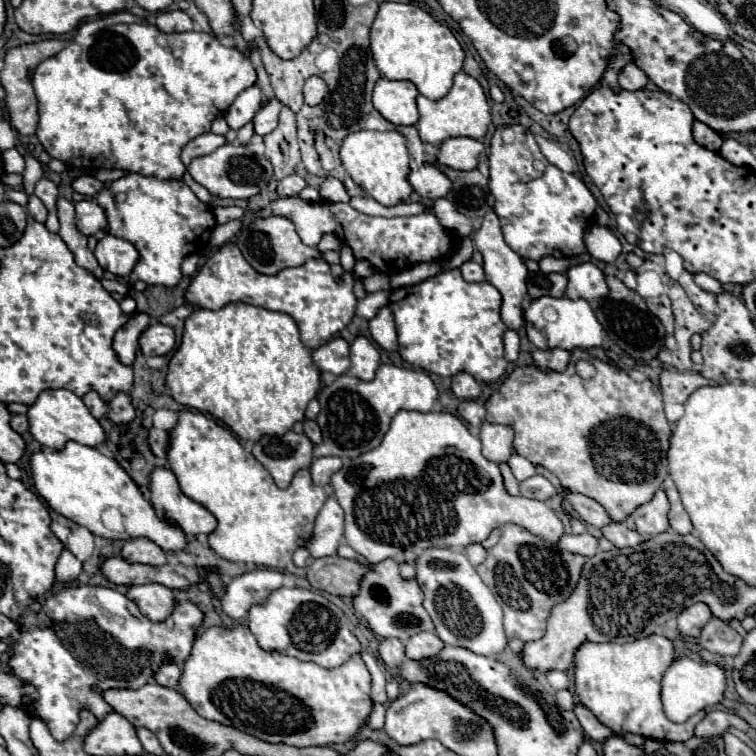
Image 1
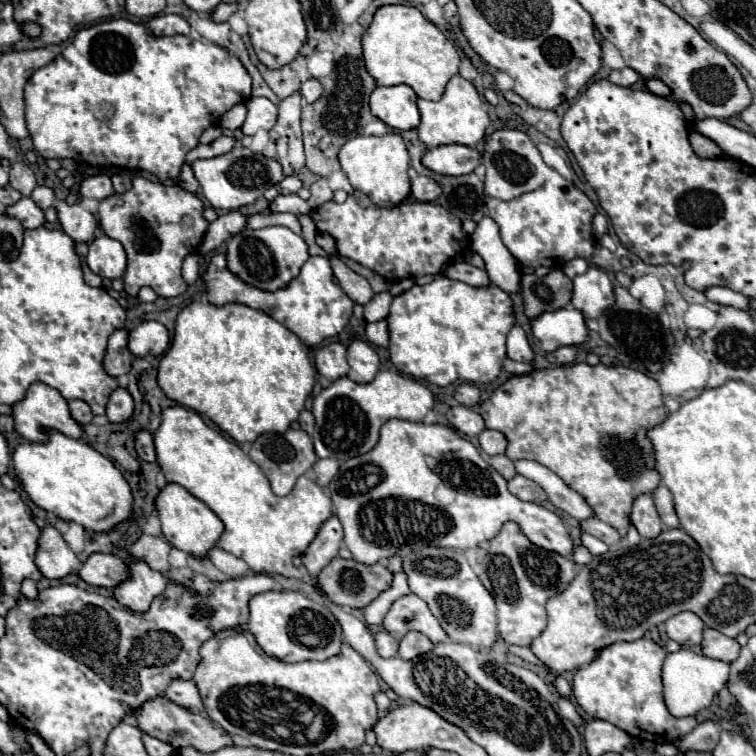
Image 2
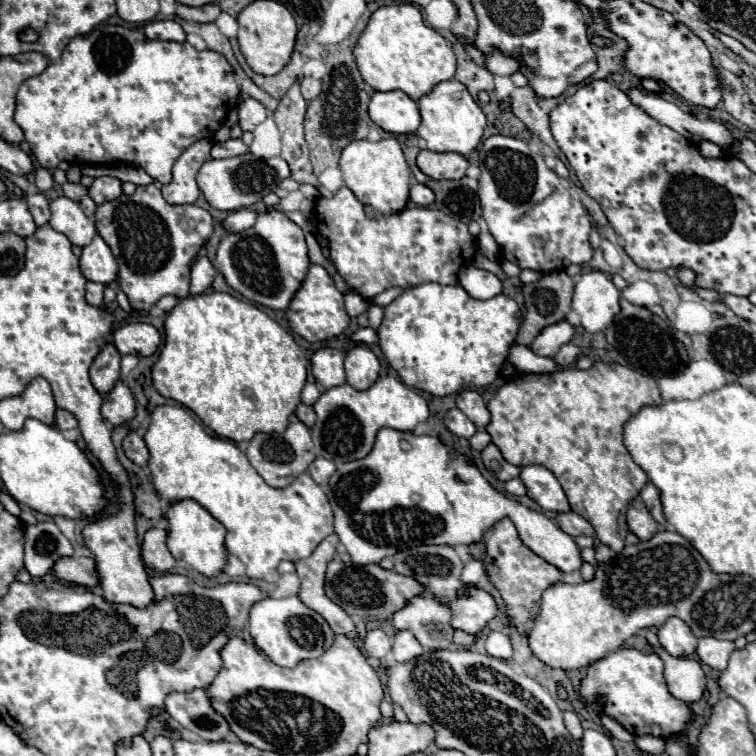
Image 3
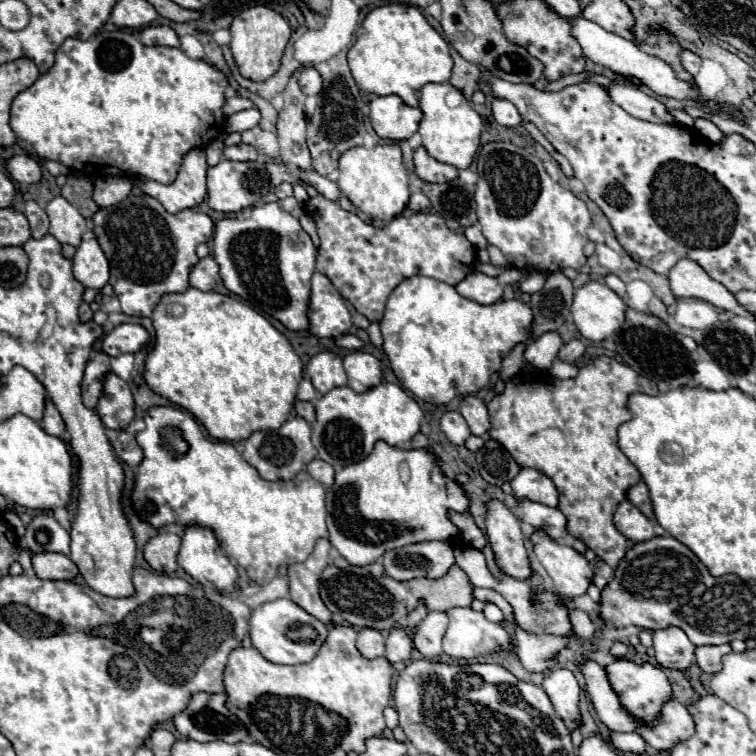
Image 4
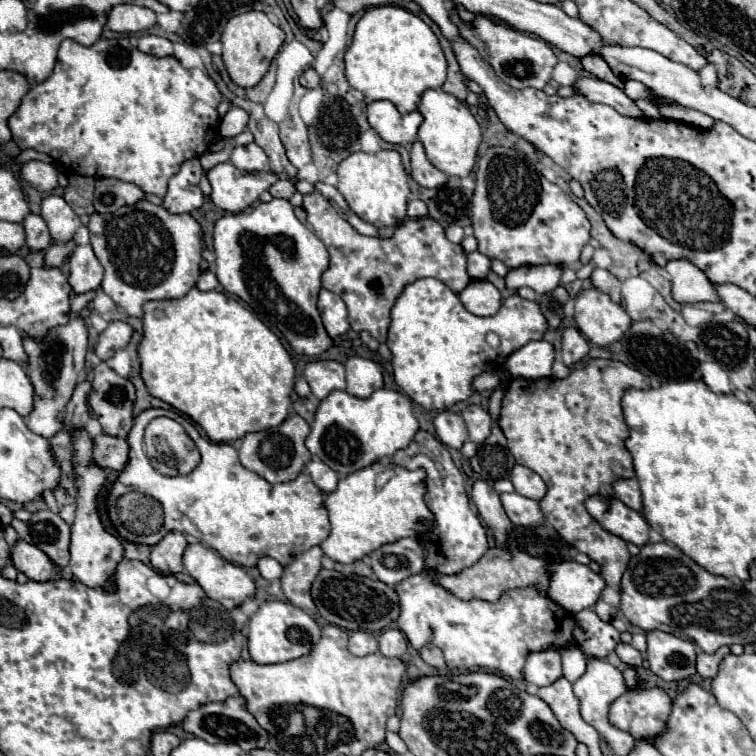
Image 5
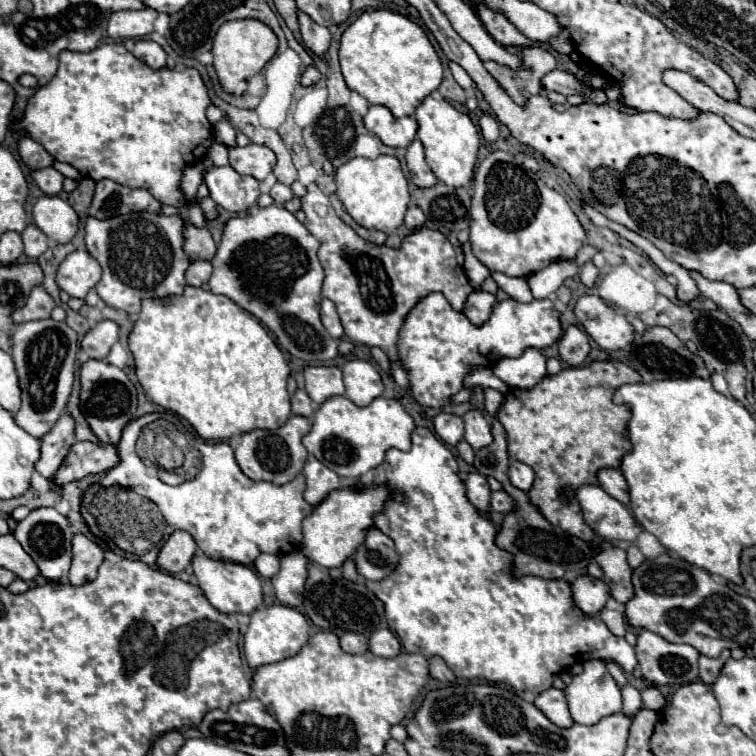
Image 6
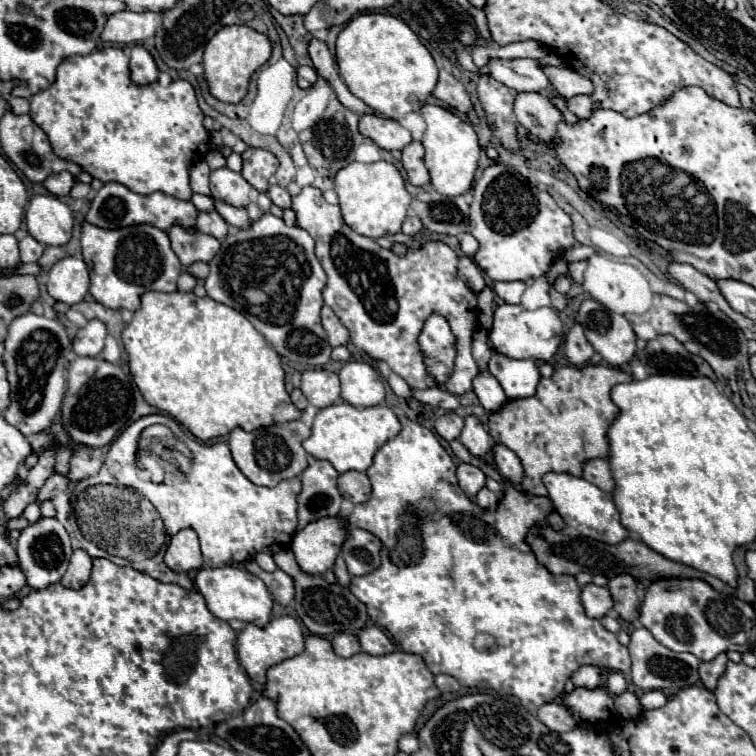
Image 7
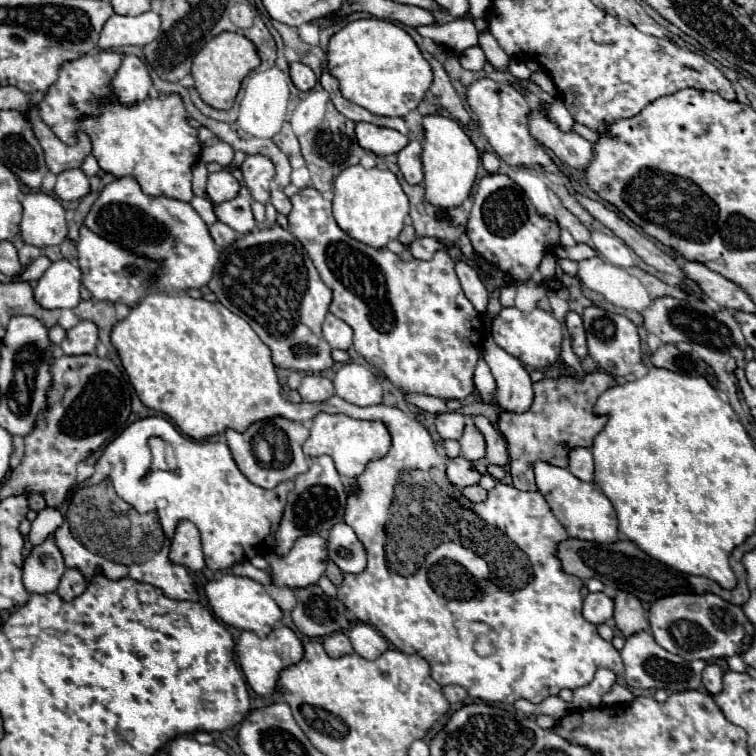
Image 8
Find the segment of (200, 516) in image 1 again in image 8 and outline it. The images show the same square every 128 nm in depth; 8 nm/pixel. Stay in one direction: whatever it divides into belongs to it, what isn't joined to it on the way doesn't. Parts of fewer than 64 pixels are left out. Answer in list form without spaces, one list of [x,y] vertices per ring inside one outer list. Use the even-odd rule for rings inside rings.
[[[222,574],[222,578],[208,580],[204,584],[204,592],[206,592],[208,604],[210,604],[212,612],[216,614],[216,618],[220,618],[224,624],[234,626],[234,628],[252,630],[260,638],[268,636],[270,630],[282,618],[282,610],[278,608],[278,604],[270,598],[266,588],[252,578],[244,578],[244,576],[236,576],[236,574]]]

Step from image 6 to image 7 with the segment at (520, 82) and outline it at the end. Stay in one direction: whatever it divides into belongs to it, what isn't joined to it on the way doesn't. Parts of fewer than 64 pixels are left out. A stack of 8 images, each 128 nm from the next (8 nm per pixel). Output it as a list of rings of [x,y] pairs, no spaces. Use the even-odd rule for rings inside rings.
[[[544,66],[544,72],[562,98],[572,98],[578,94],[592,94],[592,80],[588,80],[586,76],[580,76],[578,72],[570,68]],[[518,92],[514,112],[518,122],[540,140],[552,140],[556,124],[562,120],[560,110],[556,110],[550,100],[538,92]]]

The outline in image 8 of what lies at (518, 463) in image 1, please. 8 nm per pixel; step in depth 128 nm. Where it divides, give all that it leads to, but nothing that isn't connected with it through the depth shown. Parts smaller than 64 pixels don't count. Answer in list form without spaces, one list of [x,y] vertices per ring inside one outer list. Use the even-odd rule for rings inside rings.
[[[474,416],[474,424],[486,438],[486,460],[488,460],[488,464],[504,468],[510,462],[510,456],[508,456],[506,440],[502,438],[502,434],[484,416]]]

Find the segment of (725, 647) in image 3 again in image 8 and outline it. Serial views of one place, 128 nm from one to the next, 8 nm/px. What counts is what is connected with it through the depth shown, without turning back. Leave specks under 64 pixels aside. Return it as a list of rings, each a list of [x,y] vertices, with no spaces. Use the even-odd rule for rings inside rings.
[[[708,664],[702,672],[702,684],[710,694],[718,694],[722,690],[722,668],[718,664]]]

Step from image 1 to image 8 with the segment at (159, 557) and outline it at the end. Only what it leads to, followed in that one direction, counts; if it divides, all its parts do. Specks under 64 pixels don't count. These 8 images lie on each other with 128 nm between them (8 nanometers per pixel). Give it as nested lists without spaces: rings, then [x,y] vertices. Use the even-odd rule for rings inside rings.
[[[182,520],[178,524],[176,536],[172,538],[172,546],[170,546],[170,560],[174,564],[182,564],[190,568],[192,572],[198,572],[204,568],[200,532],[192,522]]]

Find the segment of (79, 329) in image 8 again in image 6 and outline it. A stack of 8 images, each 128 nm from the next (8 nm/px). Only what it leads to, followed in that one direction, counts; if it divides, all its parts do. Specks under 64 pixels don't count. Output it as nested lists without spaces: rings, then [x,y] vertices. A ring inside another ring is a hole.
[[[102,320],[98,322],[96,328],[92,328],[84,338],[82,338],[82,350],[96,360],[104,360],[110,352],[110,348],[118,342],[118,324],[112,320]]]

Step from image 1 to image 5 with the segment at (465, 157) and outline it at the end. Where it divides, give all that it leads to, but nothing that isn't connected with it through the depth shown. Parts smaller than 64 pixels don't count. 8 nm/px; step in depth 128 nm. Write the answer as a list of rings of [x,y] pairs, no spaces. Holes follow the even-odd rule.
[[[416,140],[412,150],[410,150],[410,156],[412,156],[412,178],[424,186],[424,188],[436,188],[440,184],[444,184],[448,180],[448,176],[444,172],[440,172],[426,156],[424,152],[424,146]]]

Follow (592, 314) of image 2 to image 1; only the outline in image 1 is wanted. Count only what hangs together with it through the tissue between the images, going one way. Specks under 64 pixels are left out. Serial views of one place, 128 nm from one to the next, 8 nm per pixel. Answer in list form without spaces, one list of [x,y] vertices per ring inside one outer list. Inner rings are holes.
[[[580,262],[568,268],[568,288],[566,296],[572,300],[594,300],[608,294],[608,286],[602,270],[594,262]]]

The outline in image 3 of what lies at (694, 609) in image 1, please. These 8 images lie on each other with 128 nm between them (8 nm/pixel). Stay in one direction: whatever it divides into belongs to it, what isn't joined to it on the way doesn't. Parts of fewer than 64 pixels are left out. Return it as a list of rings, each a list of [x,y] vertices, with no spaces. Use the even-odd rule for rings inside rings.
[[[668,618],[666,624],[658,630],[658,638],[664,650],[672,656],[690,656],[694,654],[698,644],[698,638],[692,636],[688,624],[684,624],[684,620],[680,618]]]

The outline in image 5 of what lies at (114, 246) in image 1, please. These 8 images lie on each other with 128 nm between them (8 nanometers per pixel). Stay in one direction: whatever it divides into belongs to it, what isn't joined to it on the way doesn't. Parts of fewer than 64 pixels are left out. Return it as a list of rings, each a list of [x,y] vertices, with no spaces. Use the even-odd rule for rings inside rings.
[[[90,244],[76,246],[76,250],[72,252],[72,256],[68,260],[68,270],[70,270],[68,282],[76,294],[84,294],[84,292],[100,288],[104,268],[102,268],[100,260],[96,258]]]

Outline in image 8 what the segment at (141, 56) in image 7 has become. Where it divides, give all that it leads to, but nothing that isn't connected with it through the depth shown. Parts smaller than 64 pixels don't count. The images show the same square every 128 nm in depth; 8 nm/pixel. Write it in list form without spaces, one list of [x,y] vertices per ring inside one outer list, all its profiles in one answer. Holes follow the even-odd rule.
[[[128,54],[112,80],[112,98],[130,104],[148,98],[150,88],[152,88],[152,80],[146,64],[138,56]]]

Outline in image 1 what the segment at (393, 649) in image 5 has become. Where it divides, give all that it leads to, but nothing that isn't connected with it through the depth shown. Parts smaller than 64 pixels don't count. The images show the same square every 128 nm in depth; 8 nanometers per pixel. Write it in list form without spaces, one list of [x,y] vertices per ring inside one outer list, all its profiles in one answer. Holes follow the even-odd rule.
[[[420,632],[406,642],[406,656],[410,660],[436,658],[440,648],[444,648],[444,642],[436,636],[436,632]]]

